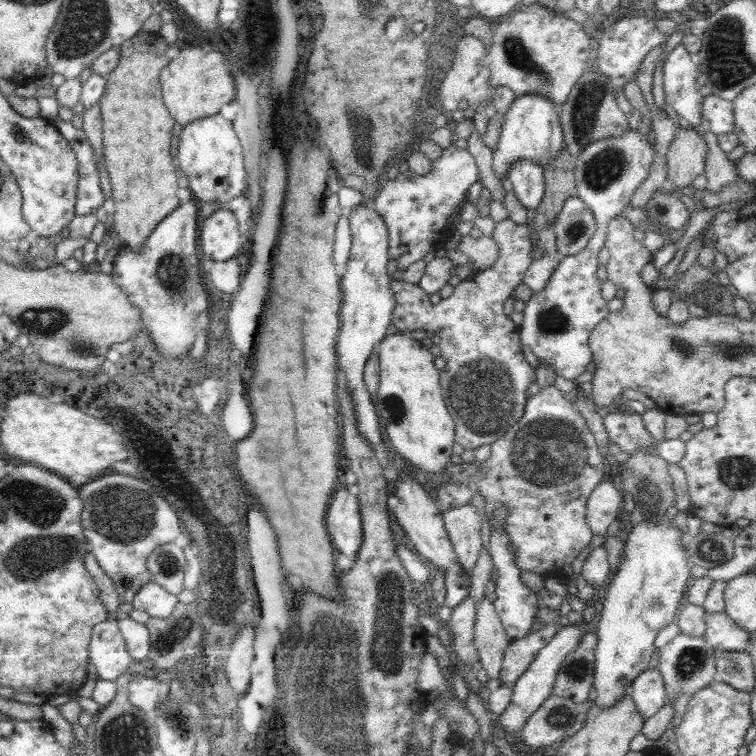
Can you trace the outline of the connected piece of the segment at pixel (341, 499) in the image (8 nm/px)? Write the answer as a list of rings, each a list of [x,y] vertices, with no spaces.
[[[343,482],[332,494],[325,525],[333,546],[350,560],[356,560],[356,554],[364,542],[361,512],[357,497],[348,492]]]

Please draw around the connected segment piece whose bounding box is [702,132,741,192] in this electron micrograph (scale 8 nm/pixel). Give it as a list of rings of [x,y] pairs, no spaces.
[[[706,132],[703,135],[708,146],[705,158],[705,172],[707,188],[710,192],[720,192],[724,186],[740,182],[740,175],[736,171],[734,162],[728,159],[726,153],[720,148],[717,135],[713,132]]]

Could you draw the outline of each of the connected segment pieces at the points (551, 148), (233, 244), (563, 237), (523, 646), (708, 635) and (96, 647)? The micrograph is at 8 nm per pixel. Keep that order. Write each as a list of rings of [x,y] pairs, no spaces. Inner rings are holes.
[[[522,94],[516,97],[505,112],[498,145],[493,150],[492,170],[499,181],[506,179],[512,164],[520,160],[532,160],[543,168],[558,158],[560,150],[565,146],[557,107],[542,94]]]
[[[227,207],[201,219],[199,231],[200,247],[211,262],[232,259],[244,242],[238,220]]]
[[[577,196],[567,198],[553,224],[556,250],[560,257],[580,252],[596,232],[596,221],[590,207]]]
[[[553,622],[536,627],[526,638],[510,642],[503,654],[499,686],[504,683],[512,688],[516,680],[522,676],[522,672],[528,668],[528,664],[532,660],[536,660],[537,652],[544,648],[544,645],[548,644],[549,640],[554,638],[559,628],[557,623]]]
[[[704,612],[706,630],[703,634],[710,646],[725,651],[742,652],[750,648],[750,633],[740,628],[725,612]]]
[[[106,619],[93,628],[89,644],[89,659],[97,670],[98,678],[115,681],[128,670],[133,658],[126,650],[116,619]]]

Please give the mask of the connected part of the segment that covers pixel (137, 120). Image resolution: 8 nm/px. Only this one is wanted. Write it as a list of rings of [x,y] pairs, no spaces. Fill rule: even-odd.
[[[140,31],[131,39],[125,40],[119,46],[120,62],[106,76],[106,89],[99,100],[105,166],[110,178],[111,197],[115,202],[111,232],[112,235],[120,238],[122,245],[128,246],[132,252],[140,252],[156,225],[164,220],[165,216],[176,210],[180,204],[176,197],[176,190],[179,188],[181,173],[174,165],[174,158],[170,154],[172,128],[176,121],[168,114],[159,79],[160,71],[169,63],[170,58],[166,56],[166,50],[169,47],[159,33]]]

